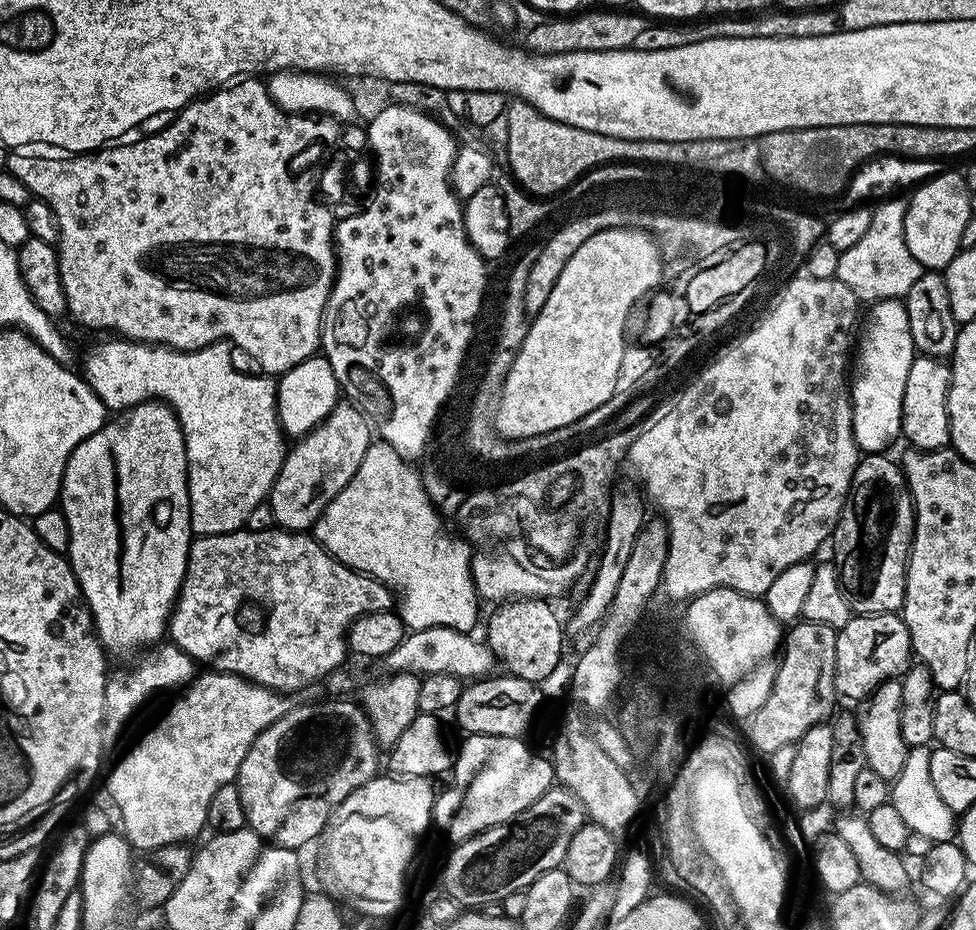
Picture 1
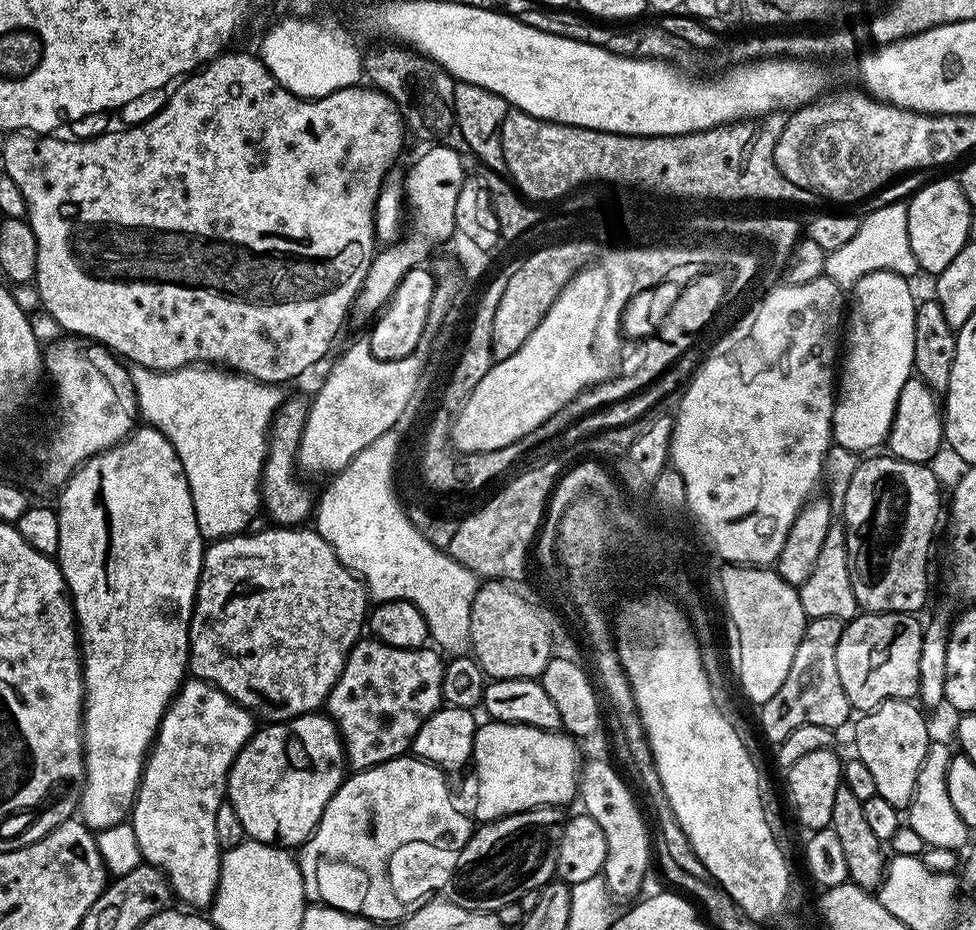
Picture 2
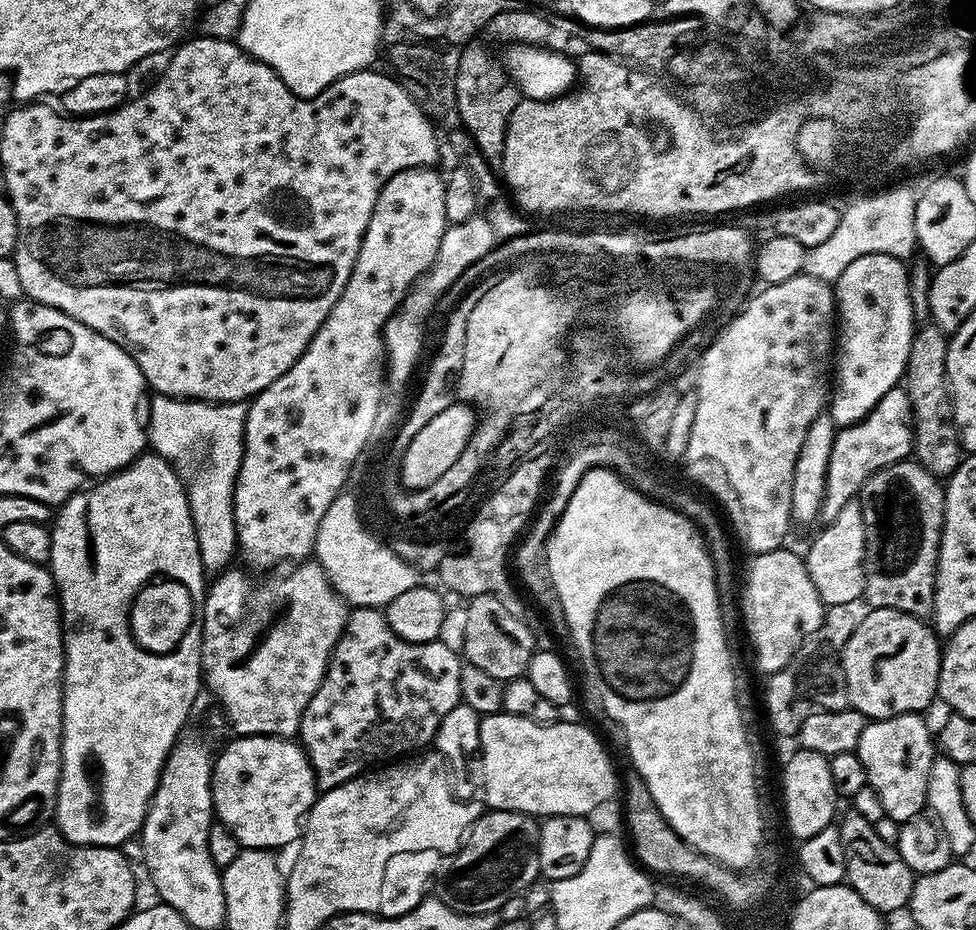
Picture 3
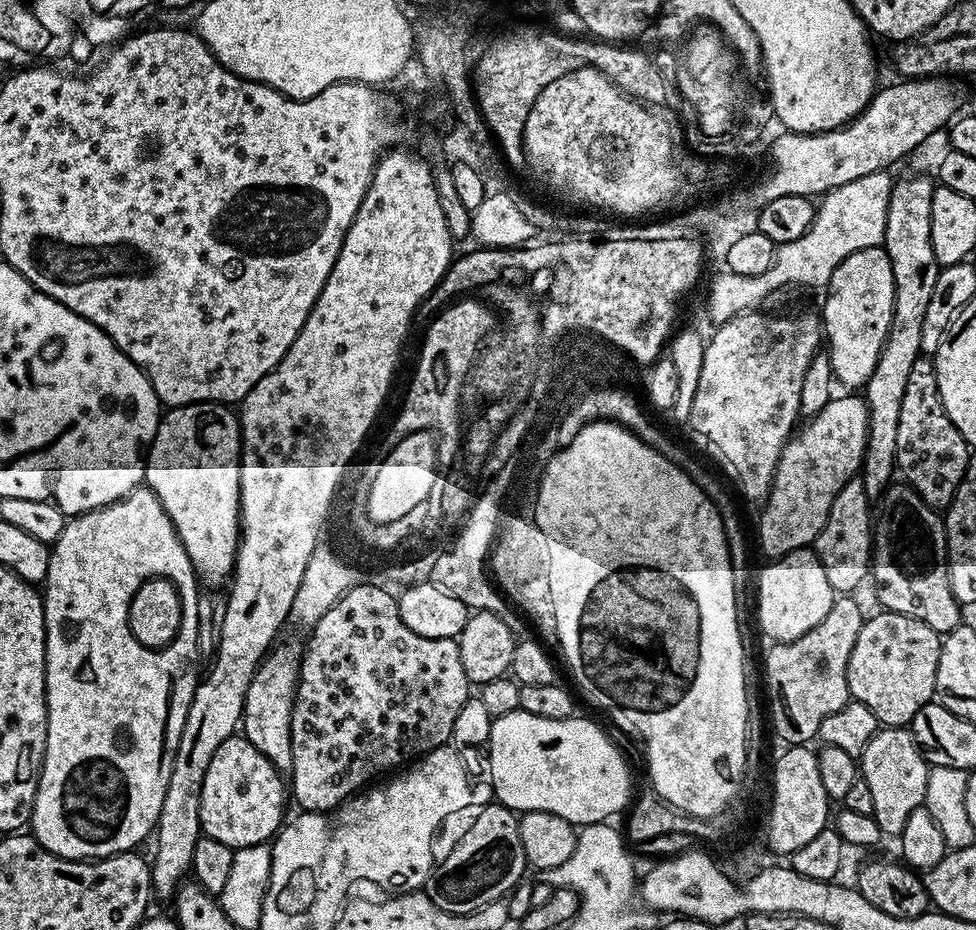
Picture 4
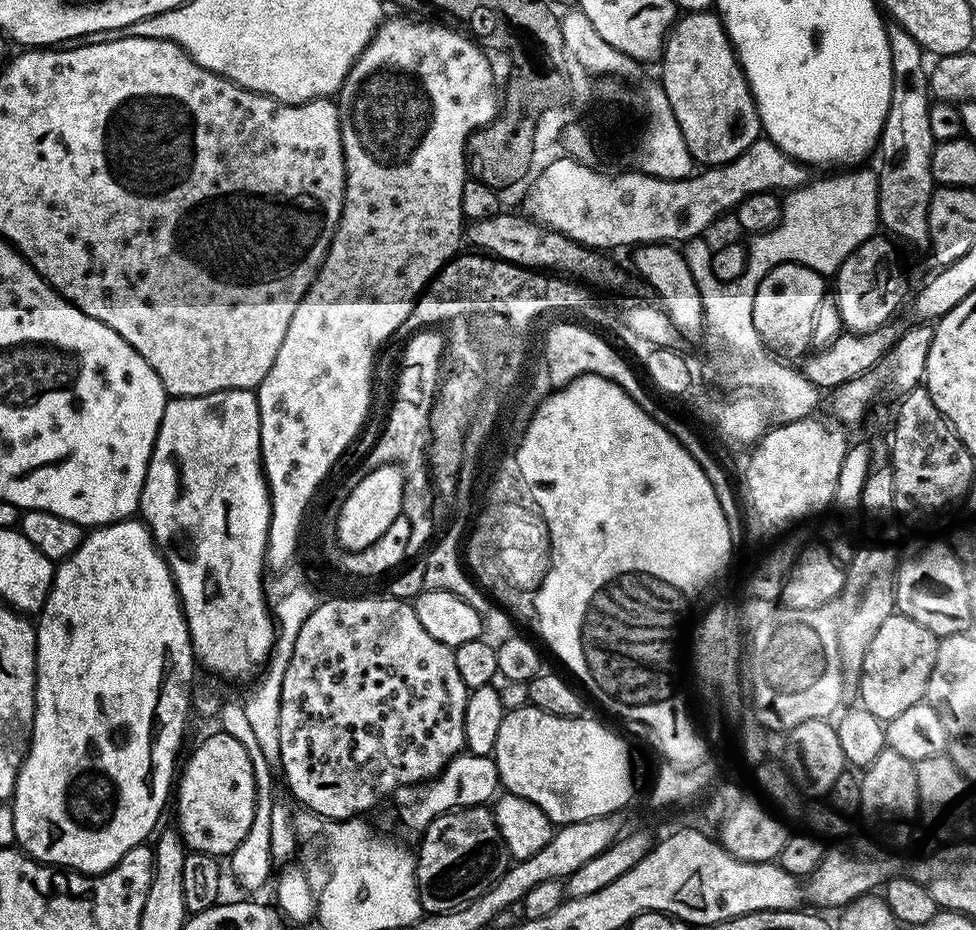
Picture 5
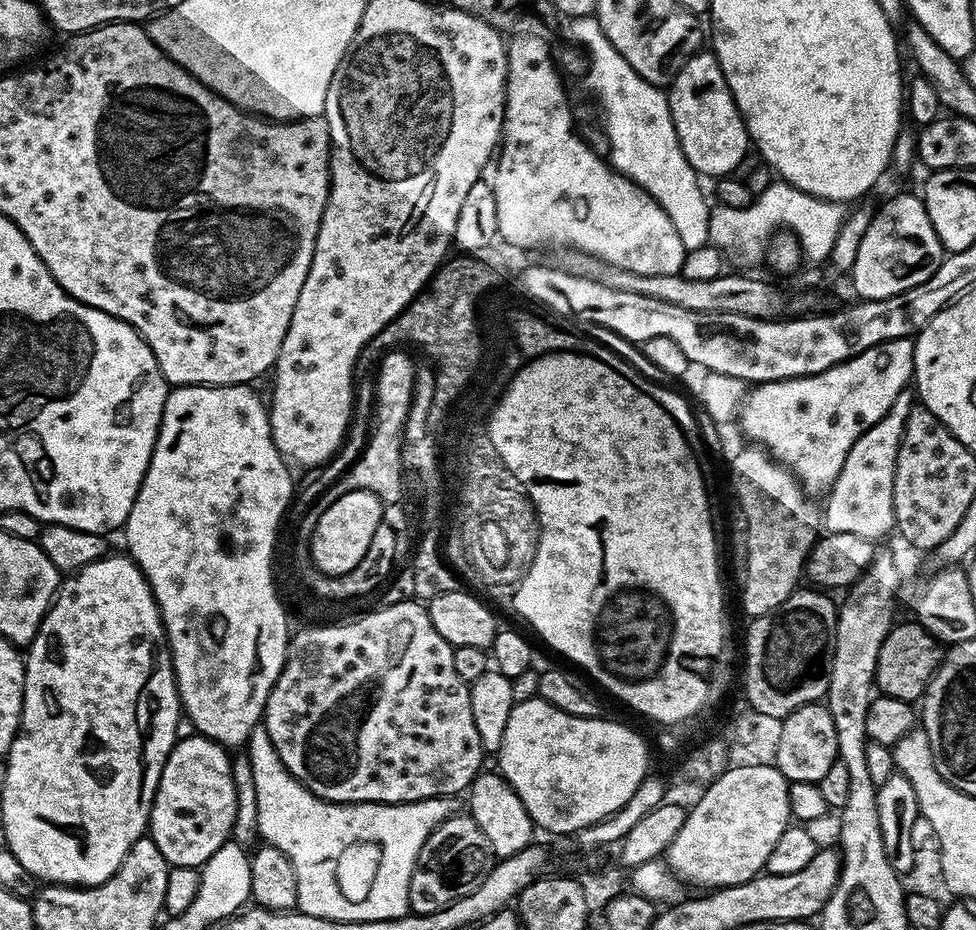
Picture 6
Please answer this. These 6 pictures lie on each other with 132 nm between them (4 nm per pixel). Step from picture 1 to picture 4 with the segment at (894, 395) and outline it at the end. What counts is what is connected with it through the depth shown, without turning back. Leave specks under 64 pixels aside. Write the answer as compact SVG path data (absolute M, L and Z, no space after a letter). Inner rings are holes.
M883 247L851 253L834 270L826 292L828 297L824 300L822 311L822 332L826 337L833 377L848 387L845 389L863 389L870 374L874 374L874 366L878 366L894 310L894 270Z

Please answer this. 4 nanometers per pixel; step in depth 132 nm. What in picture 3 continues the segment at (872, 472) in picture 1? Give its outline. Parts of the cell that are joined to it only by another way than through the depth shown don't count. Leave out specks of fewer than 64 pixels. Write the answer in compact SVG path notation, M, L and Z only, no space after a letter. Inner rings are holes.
M912 458L878 470L860 488L858 499L862 522L866 522L863 599L868 600L869 609L893 608L911 616L931 617L936 589L936 559L944 529L944 489L945 485L937 477Z

